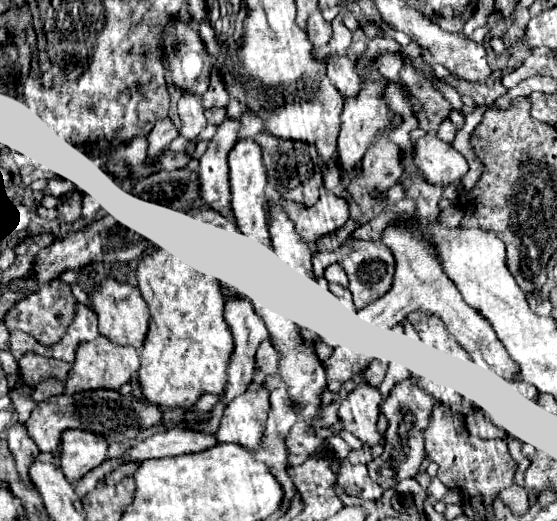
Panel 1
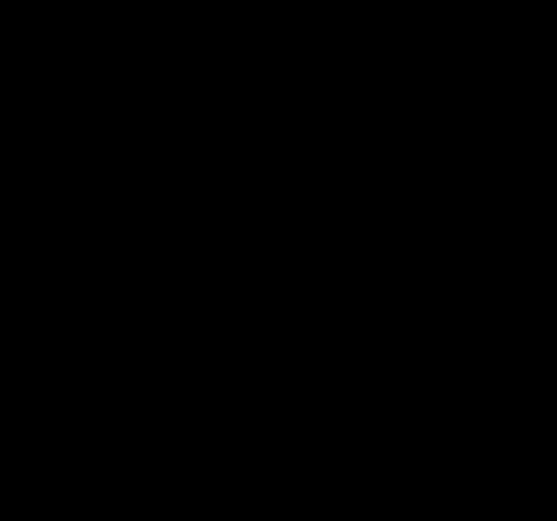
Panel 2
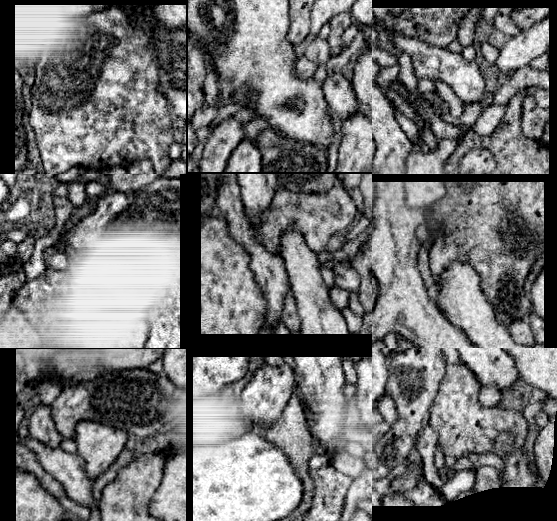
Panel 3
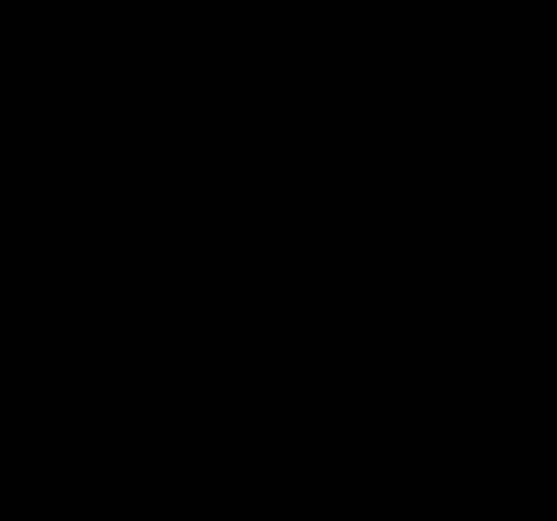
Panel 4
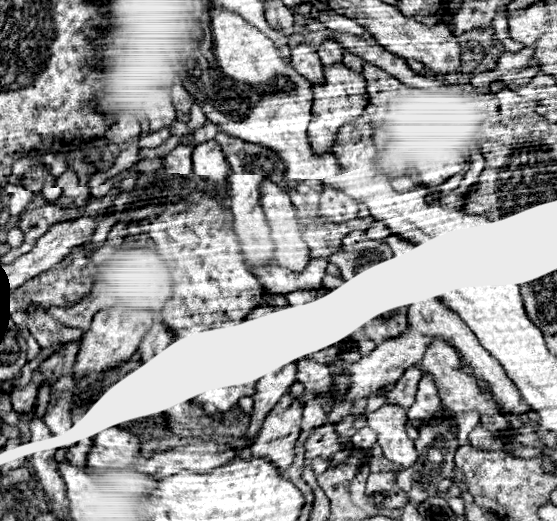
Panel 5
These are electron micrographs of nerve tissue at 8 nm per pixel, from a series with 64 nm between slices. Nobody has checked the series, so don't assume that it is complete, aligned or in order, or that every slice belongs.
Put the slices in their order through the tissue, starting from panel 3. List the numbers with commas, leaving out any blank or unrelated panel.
3, 1, 5

